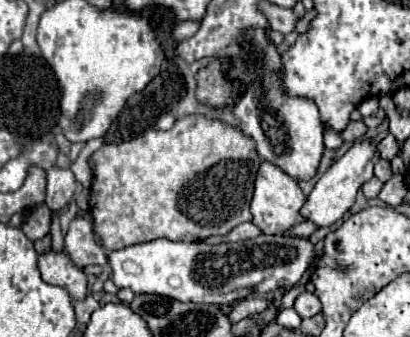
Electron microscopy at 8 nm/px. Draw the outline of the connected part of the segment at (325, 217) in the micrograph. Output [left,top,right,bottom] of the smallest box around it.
[300,141,378,227]

